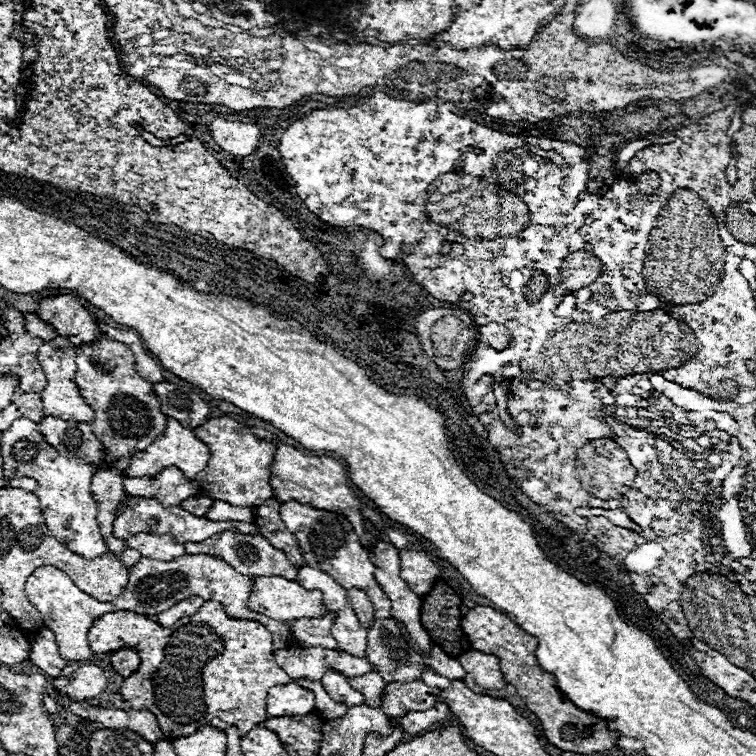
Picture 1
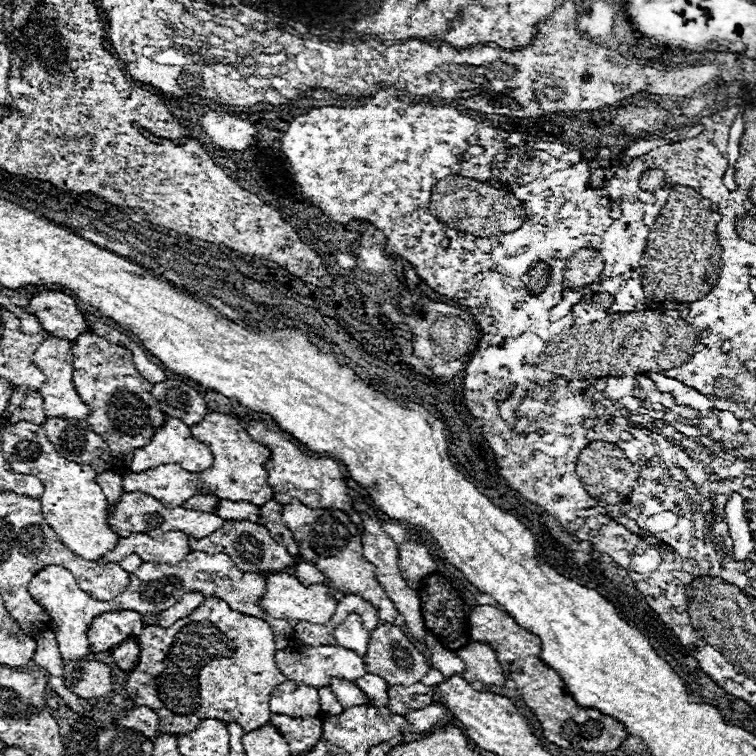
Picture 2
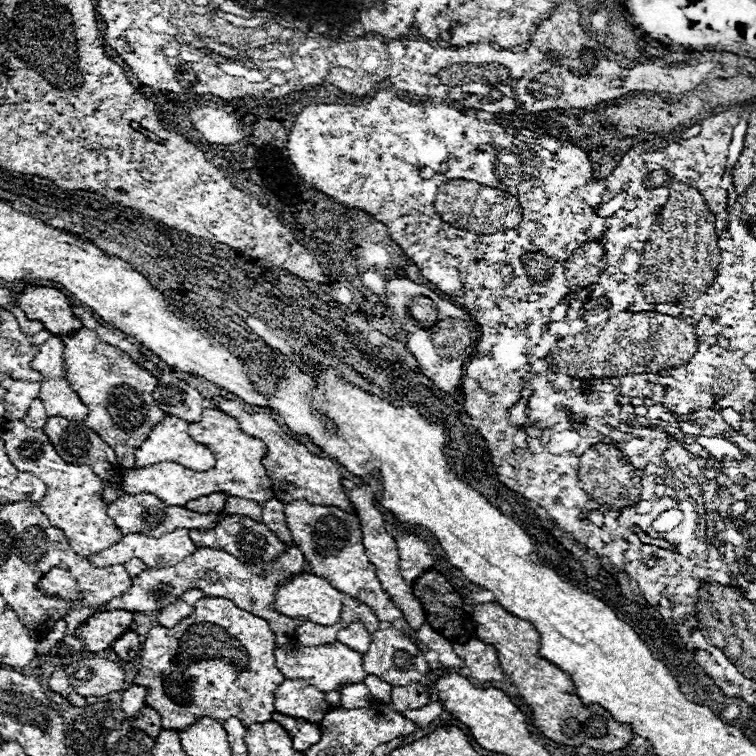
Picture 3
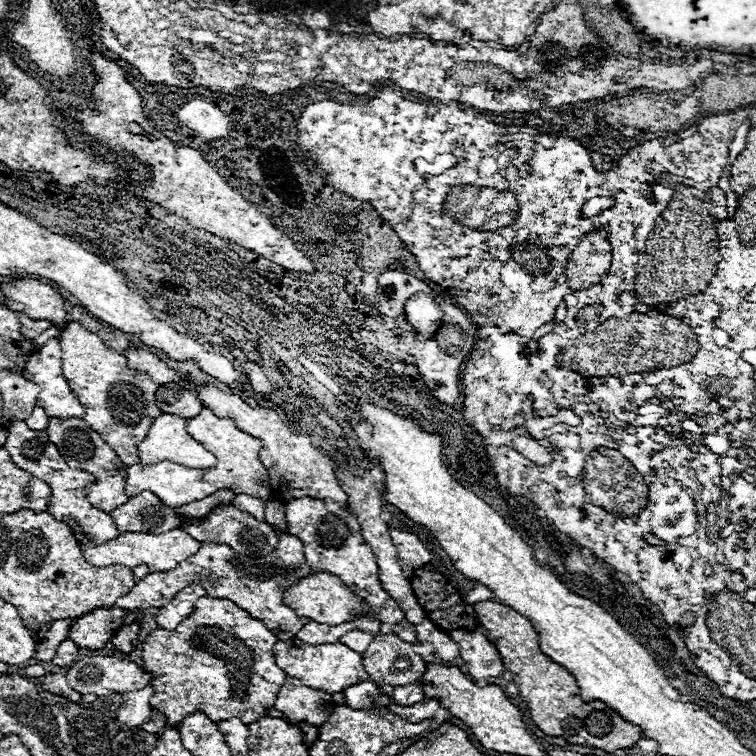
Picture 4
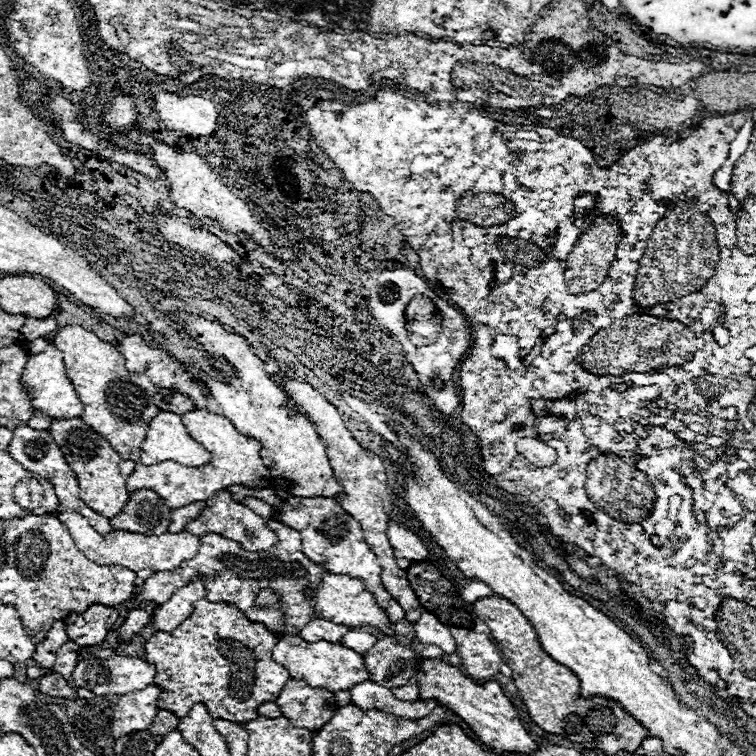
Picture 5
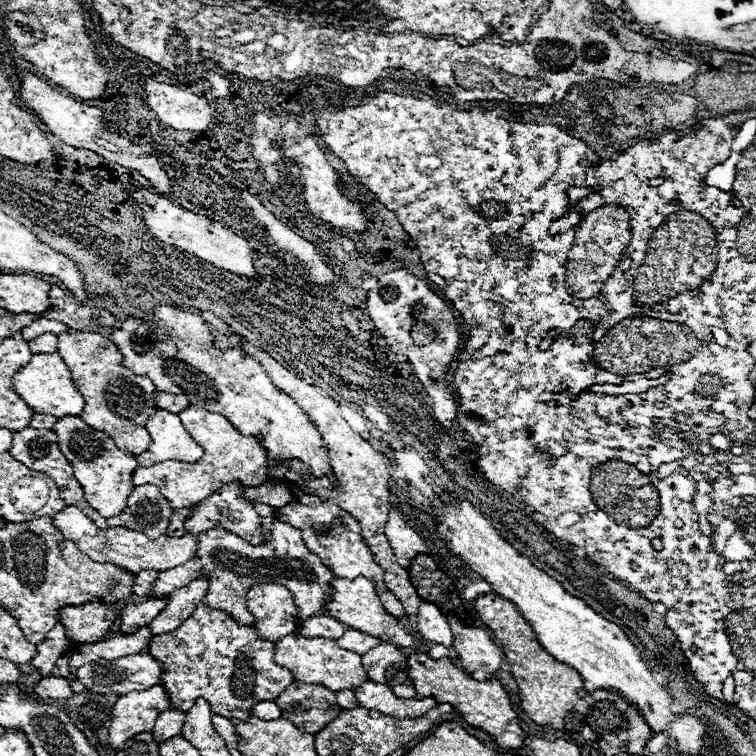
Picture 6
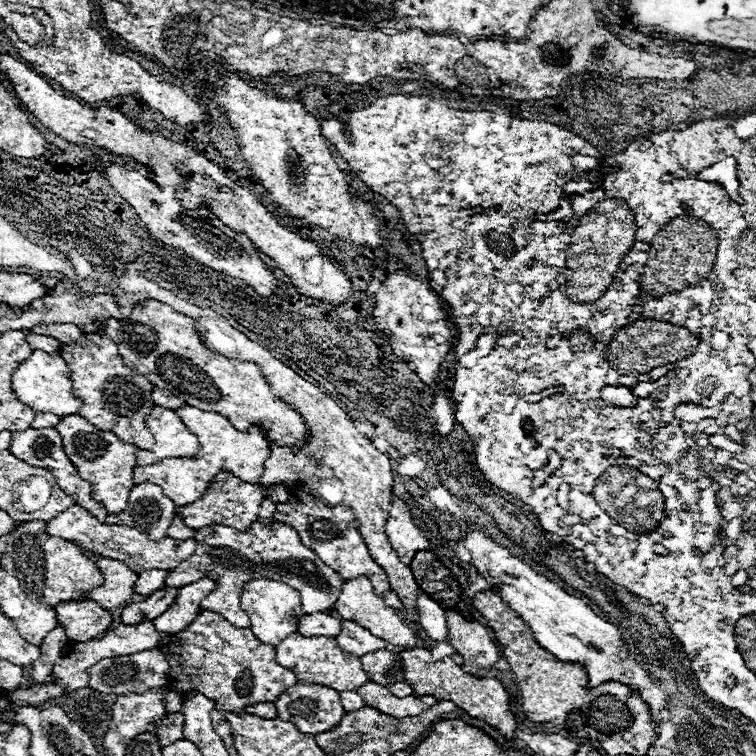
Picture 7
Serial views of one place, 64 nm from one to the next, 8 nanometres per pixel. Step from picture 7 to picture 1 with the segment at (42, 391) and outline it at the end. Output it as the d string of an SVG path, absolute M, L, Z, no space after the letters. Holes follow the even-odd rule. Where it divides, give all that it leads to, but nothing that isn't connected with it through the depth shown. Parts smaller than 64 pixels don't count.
M56 336L48 340L46 344L40 346L40 356L38 362L48 378L48 384L44 392L40 392L42 402L44 402L44 412L52 414L56 418L70 418L76 422L90 422L94 418L94 410L84 402L84 398L78 392L78 386L74 384L74 374L76 374L76 346L64 338Z

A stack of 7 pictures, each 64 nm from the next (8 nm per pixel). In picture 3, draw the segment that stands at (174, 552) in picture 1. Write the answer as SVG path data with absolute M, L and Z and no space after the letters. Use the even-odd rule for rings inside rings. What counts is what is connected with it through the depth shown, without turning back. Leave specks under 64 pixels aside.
M178 528L174 532L162 534L160 538L152 538L152 536L146 536L146 534L140 534L140 532L136 532L136 534L124 534L120 538L120 542L116 542L114 546L110 546L106 550L100 550L100 552L96 552L92 556L88 556L88 562L92 562L94 566L112 566L116 562L126 564L128 560L138 558L148 568L168 568L168 566L178 564L180 560L184 560L188 554L194 554L194 552L196 552L196 544L190 540L188 530Z

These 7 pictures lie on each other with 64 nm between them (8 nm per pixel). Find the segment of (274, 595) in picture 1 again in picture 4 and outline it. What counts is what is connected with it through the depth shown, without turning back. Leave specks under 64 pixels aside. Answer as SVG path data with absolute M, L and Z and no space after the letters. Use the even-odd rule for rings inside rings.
M316 572L308 578L304 578L298 586L292 586L286 594L284 594L284 602L288 606L292 606L296 610L298 616L304 616L304 618L312 618L316 622L322 622L322 624L340 624L340 622L350 622L354 616L366 616L366 614L374 614L370 604L356 596L356 592L346 586L340 578L332 576L332 574L326 574L326 572Z

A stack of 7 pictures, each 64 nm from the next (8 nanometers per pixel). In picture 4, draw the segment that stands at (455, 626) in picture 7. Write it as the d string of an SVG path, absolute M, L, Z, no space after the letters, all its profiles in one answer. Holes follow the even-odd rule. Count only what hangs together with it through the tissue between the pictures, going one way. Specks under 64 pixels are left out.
M452 630L450 638L460 648L460 658L466 664L468 674L474 680L486 680L486 678L500 678L504 672L500 652L492 642L486 638L486 634L476 632L464 632L464 630Z

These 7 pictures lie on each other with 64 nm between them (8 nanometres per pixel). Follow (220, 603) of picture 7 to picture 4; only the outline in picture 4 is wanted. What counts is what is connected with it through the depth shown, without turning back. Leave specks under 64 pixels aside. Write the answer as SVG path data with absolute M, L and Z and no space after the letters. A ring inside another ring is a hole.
M278 532L278 538L280 538L280 542L278 542L276 550L272 550L272 554L260 556L260 558L250 558L250 556L236 554L236 550L232 550L232 546L224 546L224 544L216 544L216 542L204 542L192 558L186 558L174 570L154 572L154 574L144 576L114 606L116 608L128 608L128 610L162 608L182 588L186 588L190 584L200 584L210 598L232 600L236 606L246 610L252 618L262 620L268 626L268 630L272 630L278 636L278 640L282 636L284 638L294 638L298 634L298 630L304 626L306 618L296 616L296 612L290 606L284 604L284 592L290 586L298 584L300 578L306 578L308 574L314 574L314 570L306 564L306 558L304 558L304 552L302 552L304 546L302 546L300 538L296 538L288 532Z

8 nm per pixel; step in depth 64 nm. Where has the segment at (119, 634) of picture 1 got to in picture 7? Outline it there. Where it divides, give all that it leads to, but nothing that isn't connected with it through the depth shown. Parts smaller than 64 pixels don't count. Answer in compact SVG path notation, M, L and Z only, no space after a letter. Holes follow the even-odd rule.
M92 600L60 602L60 606L56 604L56 618L64 626L66 636L76 642L98 638L112 624L110 612ZM200 612L182 632L172 634L170 642L160 646L170 662L168 684L182 696L188 690L202 692L214 700L216 710L242 714L244 706L256 702L274 702L278 694L298 682L296 674L276 662L274 646L260 642L250 628L236 628L220 614Z

